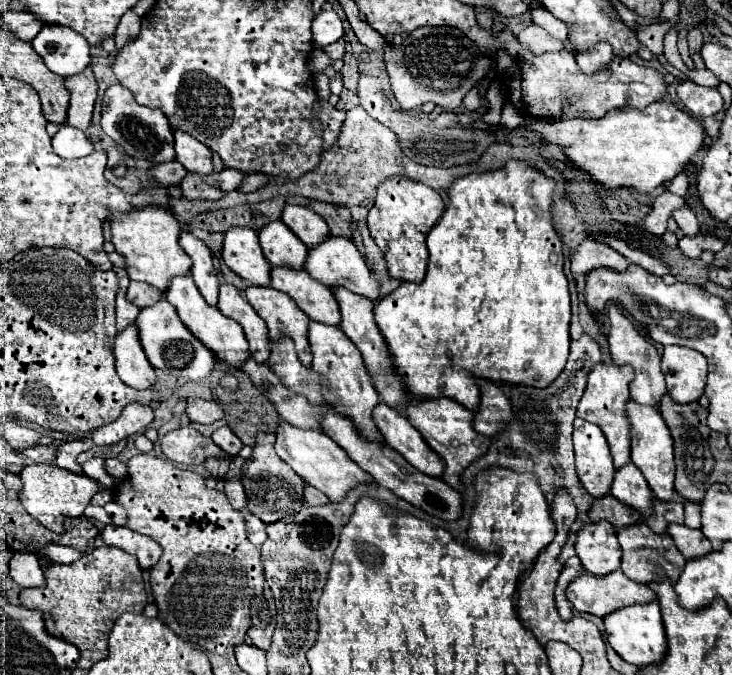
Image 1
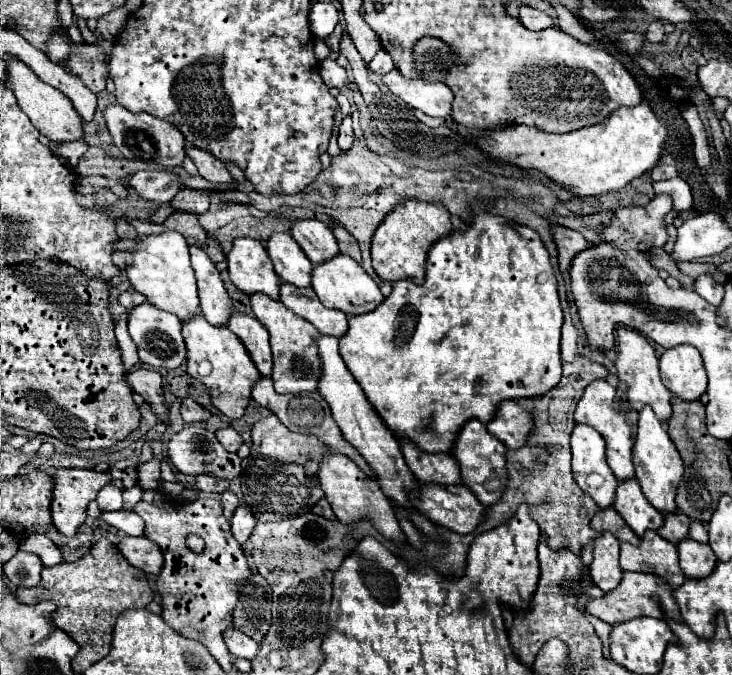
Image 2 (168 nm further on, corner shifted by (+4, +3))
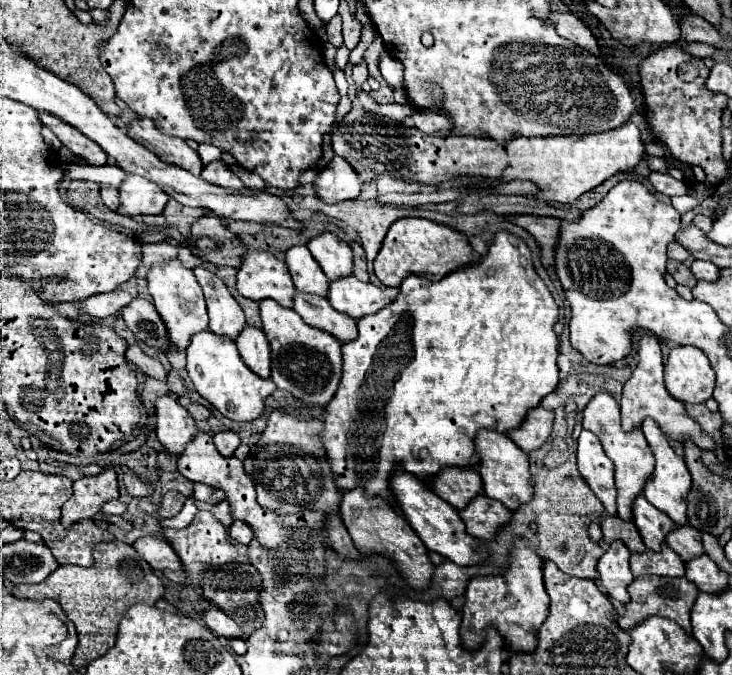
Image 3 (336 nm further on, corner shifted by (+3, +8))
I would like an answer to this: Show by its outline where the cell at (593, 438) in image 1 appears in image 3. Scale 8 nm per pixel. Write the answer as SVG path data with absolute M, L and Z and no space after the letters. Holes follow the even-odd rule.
M583 429L577 443L577 467L581 477L587 481L597 499L605 505L609 515L617 513L615 503L615 479L613 479L613 463L605 455L601 441L595 433Z

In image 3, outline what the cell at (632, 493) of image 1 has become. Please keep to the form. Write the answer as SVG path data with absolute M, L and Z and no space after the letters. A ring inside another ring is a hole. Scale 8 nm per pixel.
M637 495L633 501L633 521L647 549L653 551L661 547L661 543L665 541L665 533L669 533L669 529L673 529L675 525L663 511L653 507L643 495Z

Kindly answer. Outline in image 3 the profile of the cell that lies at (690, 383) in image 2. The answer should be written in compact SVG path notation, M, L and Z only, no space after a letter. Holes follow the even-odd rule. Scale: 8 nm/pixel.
M693 345L673 347L665 363L665 387L683 403L705 403L715 387L707 355Z

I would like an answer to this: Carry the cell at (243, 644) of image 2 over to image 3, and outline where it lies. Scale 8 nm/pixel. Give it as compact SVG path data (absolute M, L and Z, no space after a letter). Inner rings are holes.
M213 607L209 611L203 613L203 621L205 625L215 633L215 635L223 635L223 637L231 637L231 639L237 639L237 637L243 637L243 631L239 629L239 625L229 619L221 609Z

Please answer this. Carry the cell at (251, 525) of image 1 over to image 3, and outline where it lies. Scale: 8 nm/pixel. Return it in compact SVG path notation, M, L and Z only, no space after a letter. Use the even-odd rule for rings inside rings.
M233 521L233 525L229 527L229 535L235 541L247 545L253 539L253 529L249 529L249 525L245 525L245 521Z

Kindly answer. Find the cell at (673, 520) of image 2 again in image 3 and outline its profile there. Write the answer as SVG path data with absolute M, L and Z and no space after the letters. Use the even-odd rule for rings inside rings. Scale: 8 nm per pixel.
M677 525L669 535L667 535L667 545L671 545L671 549L683 559L689 561L695 555L703 553L703 545L701 545L701 533L697 533L695 527L691 525Z

